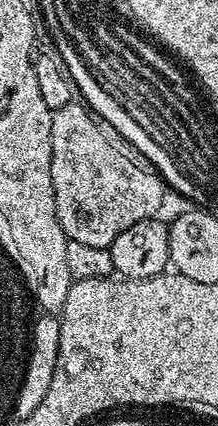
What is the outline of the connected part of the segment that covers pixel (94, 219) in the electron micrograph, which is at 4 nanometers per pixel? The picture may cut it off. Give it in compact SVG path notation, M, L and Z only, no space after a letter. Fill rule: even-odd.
M81 101L53 112L51 185L55 189L55 213L69 241L103 248L110 247L135 221L154 218L167 192L167 184L153 162Z

